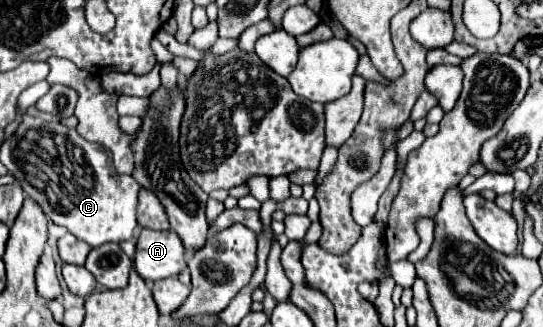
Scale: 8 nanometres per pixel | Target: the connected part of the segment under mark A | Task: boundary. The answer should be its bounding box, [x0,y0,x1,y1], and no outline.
[135,229,187,281]

